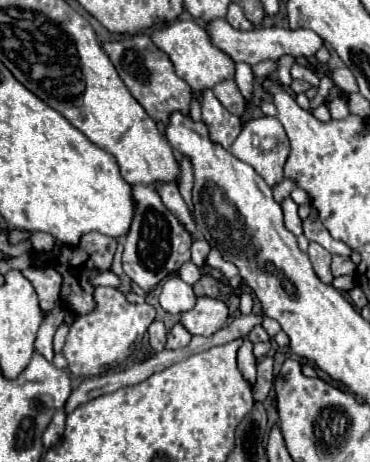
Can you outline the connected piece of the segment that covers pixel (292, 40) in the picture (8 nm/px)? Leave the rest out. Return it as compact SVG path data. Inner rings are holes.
M225 19L209 21L205 25L205 31L209 33L209 39L217 49L227 53L235 63L243 61L247 65L255 65L265 59L277 61L281 55L311 59L323 45L323 39L315 31L309 31L309 29L291 31L291 29L281 29L281 27L255 27L251 31L239 31L239 29L233 29Z

